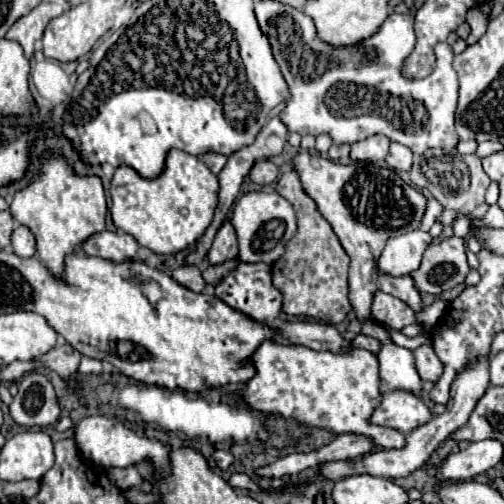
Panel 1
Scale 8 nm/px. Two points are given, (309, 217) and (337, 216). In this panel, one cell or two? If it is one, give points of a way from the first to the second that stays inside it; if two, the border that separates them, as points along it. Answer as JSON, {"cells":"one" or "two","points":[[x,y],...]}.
{"cells":"two","points":[[290,168],[297,172],[304,192],[314,200],[320,214],[330,223],[332,230],[338,236],[344,252],[349,256],[348,270]]}

